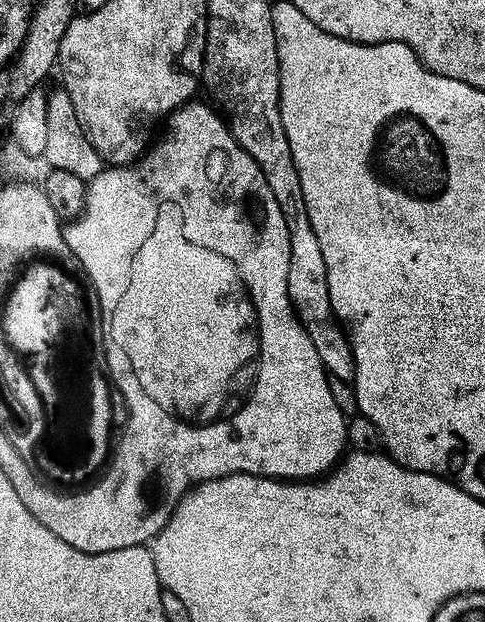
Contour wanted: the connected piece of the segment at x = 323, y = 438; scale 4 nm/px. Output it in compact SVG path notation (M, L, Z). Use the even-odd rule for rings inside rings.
M191 100L182 107L181 110L175 110L168 119L168 127L170 131L166 134L166 139L155 145L137 163L136 168L106 168L103 169L102 175L89 183L87 192L87 206L81 218L77 221L71 221L65 227L66 243L70 249L70 254L73 257L78 257L80 265L86 269L86 274L90 277L90 282L94 285L94 290L98 293L98 302L102 305L102 338L106 341L106 362L108 367L109 377L112 382L122 382L122 390L126 390L126 398L130 398L131 409L134 410L133 425L130 426L129 437L126 438L125 445L122 446L121 453L118 456L117 465L114 466L113 473L106 481L102 481L102 486L93 492L84 492L83 494L75 494L73 492L62 492L66 494L53 494L50 490L30 490L22 494L24 500L24 508L28 508L28 512L32 512L32 516L36 516L36 520L40 520L40 524L44 524L44 528L48 528L48 532L53 532L56 536L60 536L60 540L64 540L64 544L72 544L72 548L76 548L85 554L107 554L108 552L120 552L124 548L136 548L137 546L146 546L153 543L158 537L160 530L170 522L170 517L174 515L174 510L179 502L190 493L196 486L202 486L206 482L215 482L221 478L227 478L233 474L247 474L248 476L256 476L257 478L276 478L280 482L308 482L311 480L321 480L331 473L342 461L348 450L348 414L342 411L342 406L338 403L338 398L334 395L334 390L331 379L328 377L324 364L320 360L320 352L316 352L316 344L312 344L312 340L308 336L306 327L303 326L297 314L294 312L294 305L290 302L290 293L288 292L288 272L292 264L292 240L290 239L290 229L286 223L284 212L280 208L280 204L276 200L276 196L272 192L272 188L268 184L268 180L264 176L264 172L256 164L256 160L249 154L240 143L234 138L234 133L231 132L229 125L221 113L213 105L205 106L199 100ZM136 378L142 378L142 390L136 382ZM158 481L158 491L154 494L154 502L146 495L146 489Z

